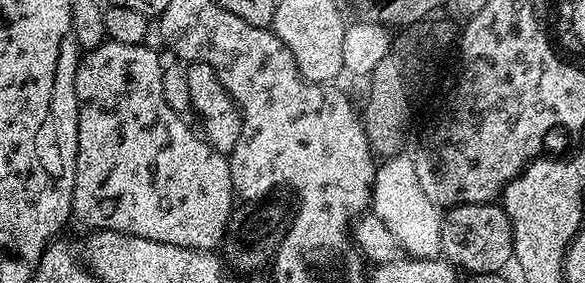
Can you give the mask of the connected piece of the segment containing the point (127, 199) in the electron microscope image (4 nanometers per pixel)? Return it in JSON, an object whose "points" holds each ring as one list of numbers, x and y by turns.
{"points":[[107,40,80,55,79,65,75,71,75,93,79,103,79,129,77,130,77,162,75,163,75,185,73,186,71,211,76,221,79,219,81,223,88,224,88,229,91,230,104,228,182,248,218,249,223,243,223,235,227,232,227,223,231,220,233,205,237,200,235,187,231,181,231,165,224,153,212,148,206,139,197,135,197,132,197,137,195,137,194,130,171,109,171,104,167,101,166,94,163,93,163,64,159,61,158,54,147,47,146,43,125,46,121,42]]}

